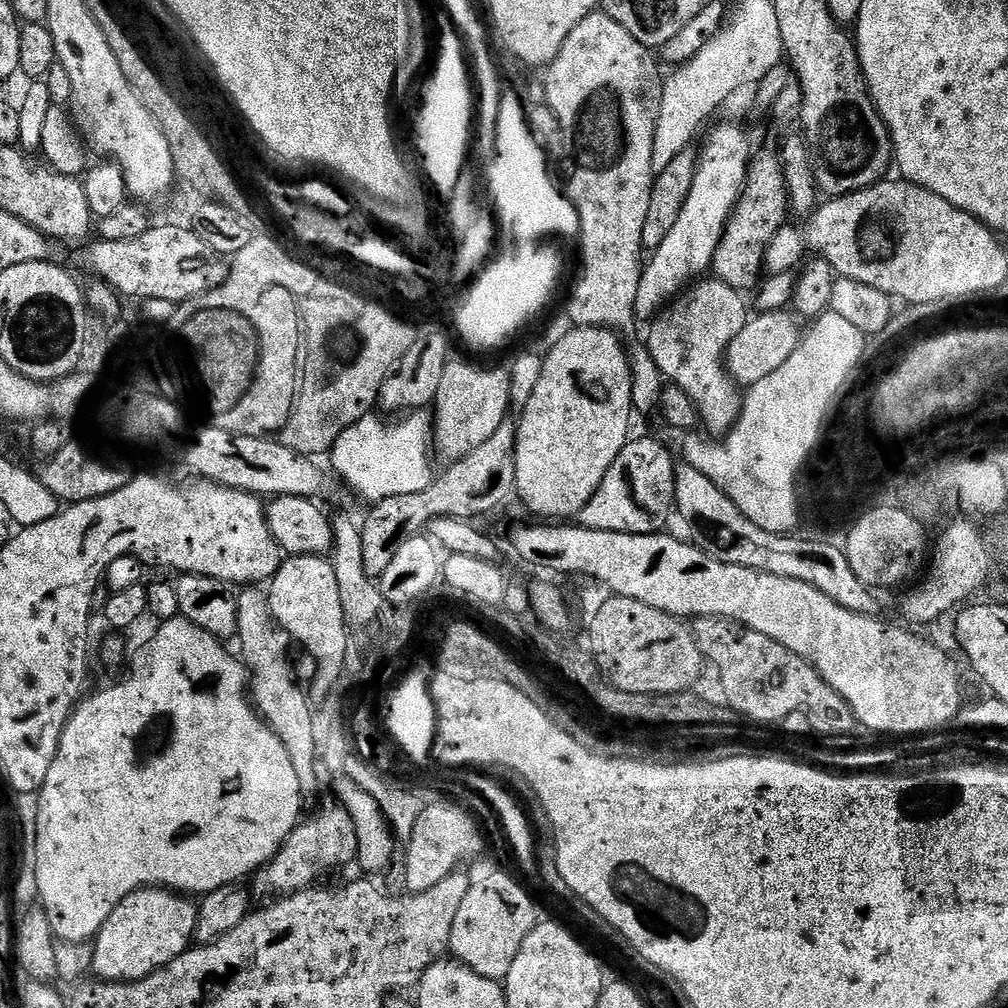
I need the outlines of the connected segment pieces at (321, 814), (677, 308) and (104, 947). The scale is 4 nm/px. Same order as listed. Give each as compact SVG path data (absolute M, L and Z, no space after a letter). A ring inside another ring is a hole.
M332 802L320 808L312 817L301 819L286 838L276 857L255 873L254 881L264 892L287 894L313 887L331 868L340 868L357 859L359 850L355 824L350 814L339 802Z
M704 278L693 283L687 290L681 291L647 325L649 328L646 347L650 358L658 366L661 377L687 394L688 401L696 407L696 415L702 428L704 424L705 430L713 432L716 438L723 437L735 428L742 411L741 389L726 369L726 349L750 319L750 312L744 309L743 298L745 297L730 285L715 278Z
M137 888L118 902L94 938L91 975L109 982L141 980L174 962L193 943L196 910L197 905L187 895L171 888Z

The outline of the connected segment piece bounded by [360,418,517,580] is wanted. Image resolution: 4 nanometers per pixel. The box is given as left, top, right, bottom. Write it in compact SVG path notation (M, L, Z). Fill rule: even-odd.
M505 418L502 425L481 446L472 450L458 461L453 461L444 474L440 473L426 490L415 494L398 494L377 501L366 520L361 521L362 562L368 577L379 579L390 566L390 561L402 541L419 535L429 521L438 517L452 517L459 520L474 520L476 516L486 514L504 503L512 496L516 484L513 454L516 448L516 425Z

